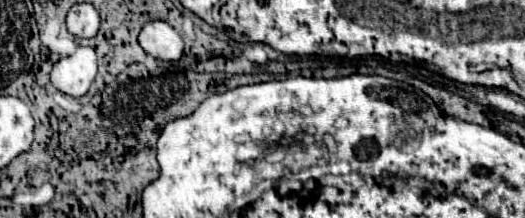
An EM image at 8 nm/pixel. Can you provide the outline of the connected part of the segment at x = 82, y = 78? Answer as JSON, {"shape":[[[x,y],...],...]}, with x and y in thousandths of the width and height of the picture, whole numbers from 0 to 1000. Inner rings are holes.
{"shape":[[[149,211],[141,248],[110,275],[95,330],[99,394],[122,431],[152,450],[168,422],[171,385],[183,358],[187,284],[179,220]]]}

